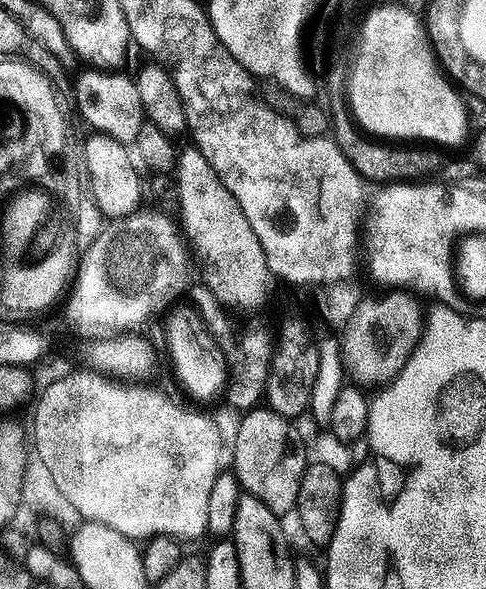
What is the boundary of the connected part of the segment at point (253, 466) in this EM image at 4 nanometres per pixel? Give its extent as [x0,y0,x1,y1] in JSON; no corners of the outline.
[234,405,308,517]

